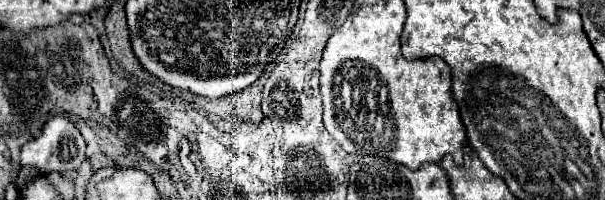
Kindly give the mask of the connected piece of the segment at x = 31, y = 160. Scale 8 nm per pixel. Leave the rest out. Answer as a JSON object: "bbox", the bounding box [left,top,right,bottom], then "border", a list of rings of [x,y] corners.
{"bbox":[20,115,86,173],"border":[[[66,115],[50,117],[42,127],[42,135],[38,139],[26,143],[20,151],[20,165],[36,167],[40,173],[52,173],[52,171],[68,173],[68,171],[78,169],[84,159],[86,159],[86,143],[78,131],[78,127]]]}

